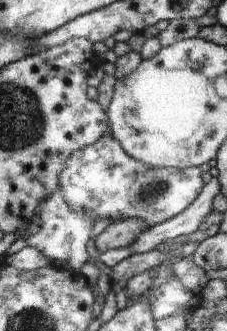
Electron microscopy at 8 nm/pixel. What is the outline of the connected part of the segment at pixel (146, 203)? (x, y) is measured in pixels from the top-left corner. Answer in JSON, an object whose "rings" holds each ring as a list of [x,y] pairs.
{"rings":[[[108,133],[93,145],[75,151],[67,159],[67,163],[61,171],[60,187],[67,205],[77,213],[93,213],[93,217],[97,217],[97,220],[107,217],[107,219],[111,218],[113,222],[137,217],[147,221],[147,225],[151,227],[176,217],[195,201],[204,187],[203,169],[197,166],[187,167],[185,170],[147,167],[141,161],[135,161],[133,157],[129,157],[120,148],[117,139],[113,139],[112,135]]]}

